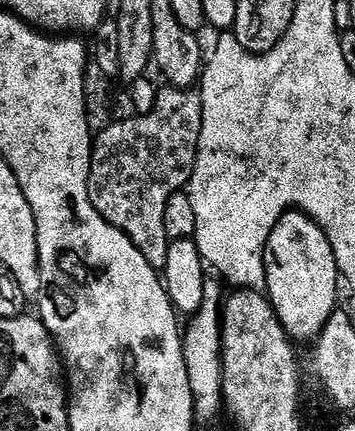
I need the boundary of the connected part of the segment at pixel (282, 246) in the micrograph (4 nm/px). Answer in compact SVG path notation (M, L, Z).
M284 213L265 244L264 292L286 338L309 341L324 334L330 315L338 308L337 281L335 257L322 230L305 213Z

